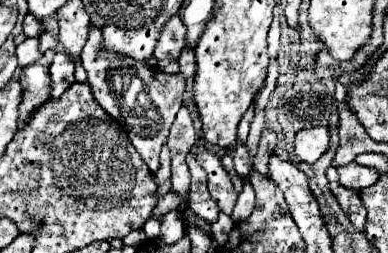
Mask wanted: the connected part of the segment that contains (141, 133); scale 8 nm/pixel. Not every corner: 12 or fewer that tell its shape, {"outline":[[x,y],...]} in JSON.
{"outline":[[80,53],[100,107],[150,167],[182,107],[184,75],[106,57]]}

